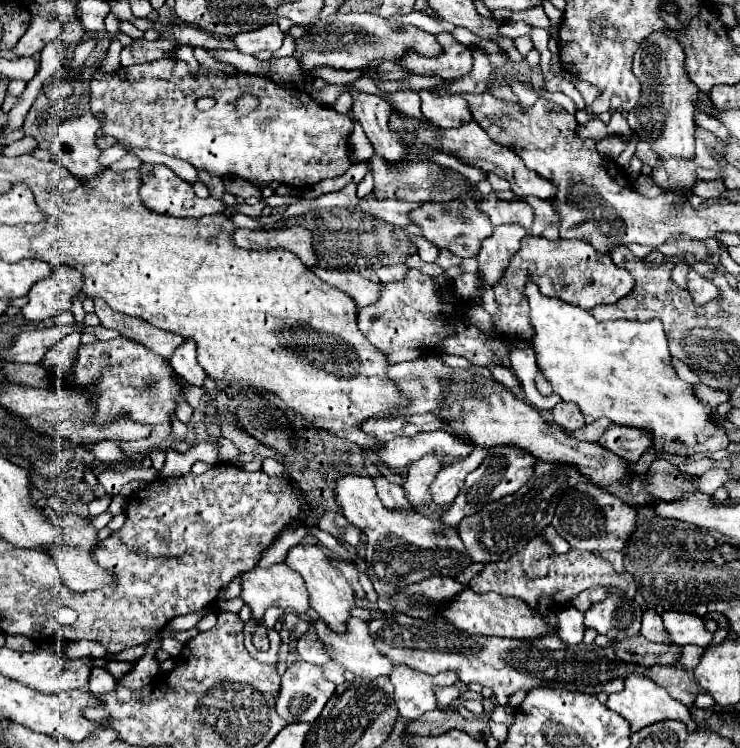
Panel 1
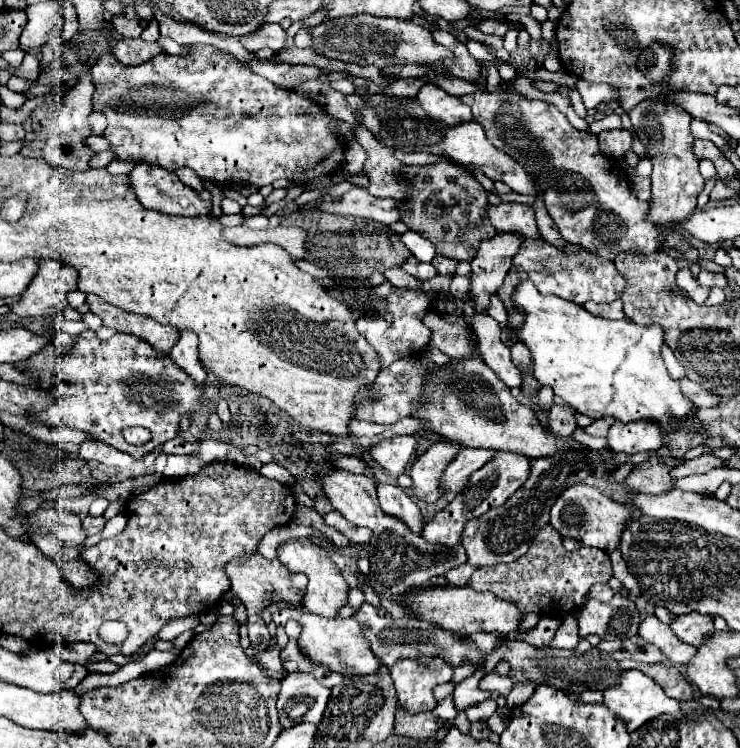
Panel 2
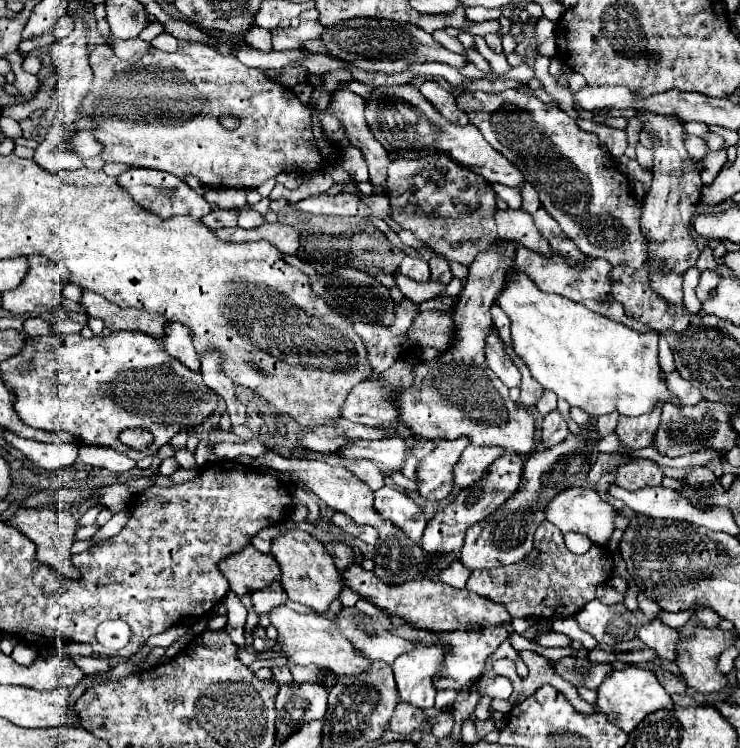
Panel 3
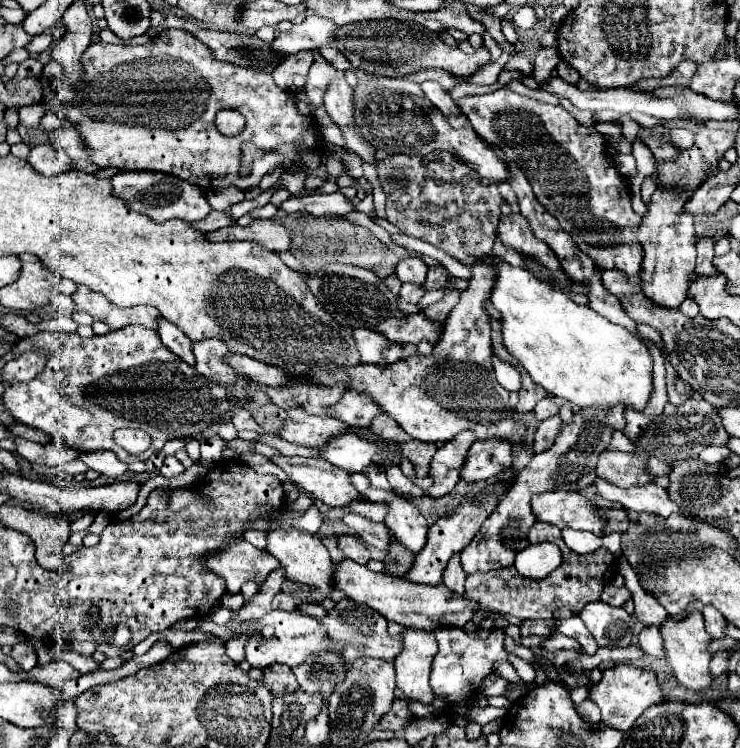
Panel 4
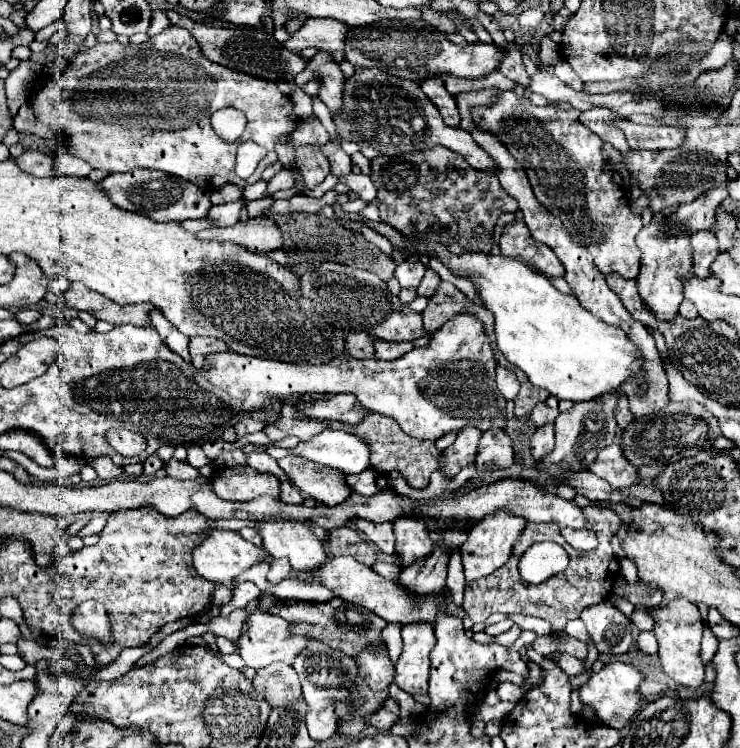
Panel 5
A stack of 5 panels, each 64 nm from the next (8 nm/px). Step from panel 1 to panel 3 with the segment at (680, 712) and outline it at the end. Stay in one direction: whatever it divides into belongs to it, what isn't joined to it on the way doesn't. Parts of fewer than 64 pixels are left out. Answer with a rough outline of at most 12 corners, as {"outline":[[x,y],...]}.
{"outline":[[632,666],[600,684],[596,708],[632,732],[672,708],[656,674]]}

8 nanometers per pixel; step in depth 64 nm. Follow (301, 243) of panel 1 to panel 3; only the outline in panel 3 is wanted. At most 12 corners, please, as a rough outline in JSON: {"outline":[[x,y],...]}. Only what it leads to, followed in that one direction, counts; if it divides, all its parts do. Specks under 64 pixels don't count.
{"outline":[[280,222],[254,228],[258,240],[272,242],[280,252],[294,254],[298,232]]}

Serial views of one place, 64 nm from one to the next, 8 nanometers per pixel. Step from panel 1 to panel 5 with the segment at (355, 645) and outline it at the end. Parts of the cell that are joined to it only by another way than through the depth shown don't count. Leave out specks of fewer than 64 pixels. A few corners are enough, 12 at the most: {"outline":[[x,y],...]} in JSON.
{"outline":[[254,612],[234,640],[250,668],[292,664],[306,636],[292,636],[288,622]]}

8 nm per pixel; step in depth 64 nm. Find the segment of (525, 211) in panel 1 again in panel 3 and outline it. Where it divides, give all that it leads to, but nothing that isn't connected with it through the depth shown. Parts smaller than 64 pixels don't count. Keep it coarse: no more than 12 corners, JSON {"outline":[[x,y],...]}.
{"outline":[[498,210],[498,238],[554,256],[522,210]]}

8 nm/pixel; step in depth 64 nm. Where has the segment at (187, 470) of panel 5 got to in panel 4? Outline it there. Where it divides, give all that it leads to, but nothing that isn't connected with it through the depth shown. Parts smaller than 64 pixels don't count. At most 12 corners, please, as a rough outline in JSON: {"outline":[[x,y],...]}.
{"outline":[[176,456],[164,458],[160,474],[164,478],[176,478],[186,468]]}

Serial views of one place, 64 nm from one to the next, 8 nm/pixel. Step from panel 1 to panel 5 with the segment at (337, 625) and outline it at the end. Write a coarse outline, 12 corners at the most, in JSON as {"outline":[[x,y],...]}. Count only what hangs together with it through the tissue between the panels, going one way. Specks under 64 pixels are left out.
{"outline":[[260,520],[264,550],[294,570],[326,560],[304,522]]}

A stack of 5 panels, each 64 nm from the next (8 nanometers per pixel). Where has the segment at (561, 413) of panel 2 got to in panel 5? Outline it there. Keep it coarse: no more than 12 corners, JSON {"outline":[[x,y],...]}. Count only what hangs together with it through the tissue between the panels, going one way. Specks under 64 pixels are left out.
{"outline":[[536,428],[530,440],[534,460],[554,448],[554,428]]}

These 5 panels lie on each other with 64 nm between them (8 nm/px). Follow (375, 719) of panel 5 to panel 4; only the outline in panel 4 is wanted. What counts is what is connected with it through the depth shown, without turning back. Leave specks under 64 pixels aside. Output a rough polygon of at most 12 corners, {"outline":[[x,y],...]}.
{"outline":[[396,698],[390,712],[380,718],[380,728],[396,732],[412,716],[406,702]]}

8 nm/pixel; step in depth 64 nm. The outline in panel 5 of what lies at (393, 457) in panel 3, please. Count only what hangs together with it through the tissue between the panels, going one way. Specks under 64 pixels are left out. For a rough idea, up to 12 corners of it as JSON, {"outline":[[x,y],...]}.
{"outline":[[334,428],[296,448],[266,446],[276,460],[302,456],[344,474],[368,468],[368,446]]}

